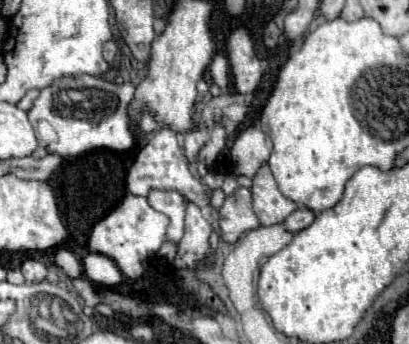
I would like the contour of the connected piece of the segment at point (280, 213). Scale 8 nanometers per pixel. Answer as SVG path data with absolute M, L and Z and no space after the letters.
M262 164L256 176L252 178L252 200L254 200L254 212L262 226L282 222L298 208L278 190L268 164Z

